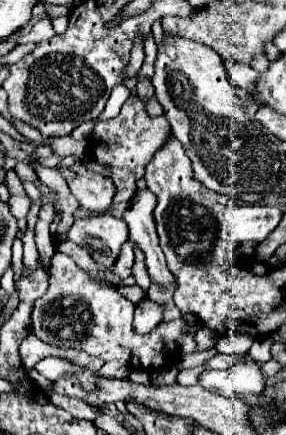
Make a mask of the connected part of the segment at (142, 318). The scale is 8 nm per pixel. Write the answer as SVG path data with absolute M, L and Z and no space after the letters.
M142 300L136 304L136 312L134 312L134 322L132 328L138 334L148 334L154 326L160 324L162 320L162 306L158 306L152 300Z

